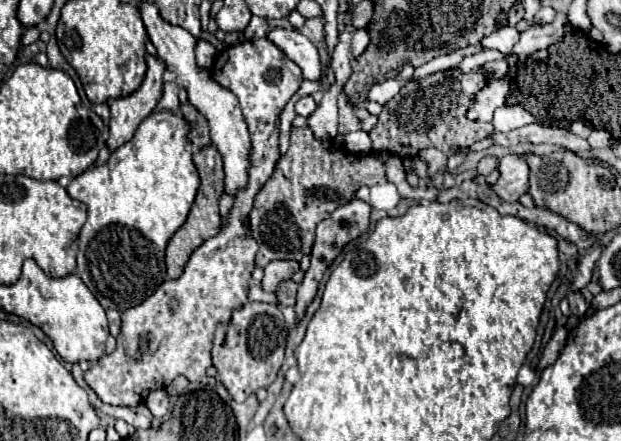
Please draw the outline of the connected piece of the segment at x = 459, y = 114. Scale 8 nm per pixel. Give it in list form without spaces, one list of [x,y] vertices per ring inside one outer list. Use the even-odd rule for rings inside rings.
[[[459,68],[449,70],[449,82],[445,72],[435,72],[421,80],[407,82],[401,92],[391,98],[383,112],[379,114],[379,122],[369,132],[373,142],[373,150],[381,152],[387,150],[399,158],[415,158],[419,150],[433,146],[445,152],[447,156],[453,154],[453,146],[471,146],[477,140],[483,140],[487,134],[493,132],[493,124],[489,122],[475,122],[467,118],[467,112],[477,96],[477,92],[487,84],[483,68],[473,68],[469,74],[463,74]]]

